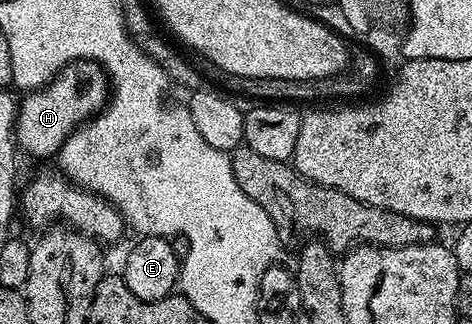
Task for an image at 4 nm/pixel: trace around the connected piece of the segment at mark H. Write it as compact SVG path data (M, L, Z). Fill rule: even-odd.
M77 60L67 64L47 84L26 93L25 100L20 101L16 113L16 145L37 158L58 155L75 129L107 106L110 92L102 65L94 60Z

